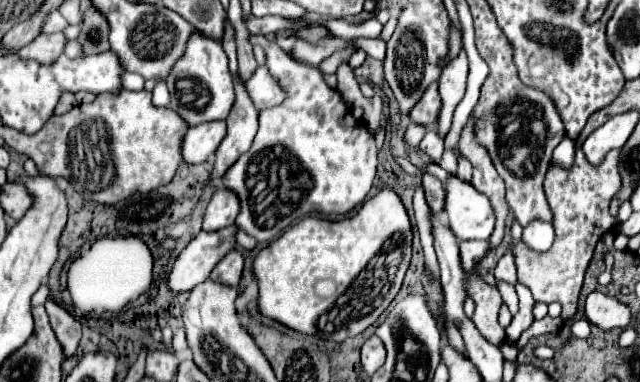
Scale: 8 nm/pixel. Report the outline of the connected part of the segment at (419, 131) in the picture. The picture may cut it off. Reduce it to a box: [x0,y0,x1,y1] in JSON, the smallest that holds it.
[404,122,426,148]

